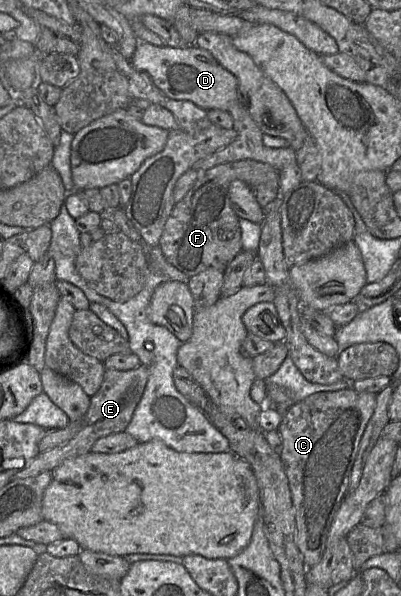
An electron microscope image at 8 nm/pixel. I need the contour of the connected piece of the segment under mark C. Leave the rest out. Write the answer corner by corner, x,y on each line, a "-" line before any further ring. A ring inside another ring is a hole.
348,387
345,389
337,390
337,391
331,391
331,392
324,391
324,392
318,392
318,393
312,394
304,398
303,400
294,403
286,411
283,412
282,420
278,427
278,432
282,440
282,451
279,455
282,460
286,475
289,480
289,488
291,490
292,503
294,506
295,523
296,523
295,541
296,541
296,545
298,549
300,550
303,556
304,562
307,567
312,567
313,565
315,565
320,560
322,553
324,552
326,548
328,533
329,533
331,524
333,522
335,514
338,511
343,499
347,495
348,487
350,484
350,475
352,472
352,467
354,465
354,462
356,460
356,457
359,451
360,442
363,437
363,433
374,412
375,406
376,406
376,394
375,393
360,392
360,391
355,390
352,387

